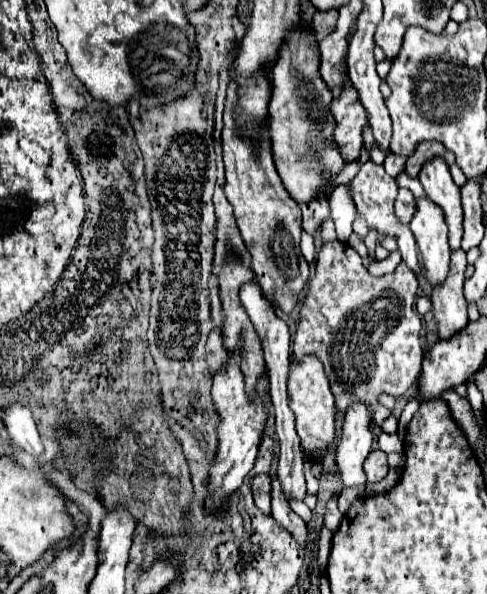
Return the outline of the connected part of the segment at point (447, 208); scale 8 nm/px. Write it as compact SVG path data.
M434 156L424 162L420 170L420 182L424 186L426 196L444 210L450 228L450 250L456 252L460 248L462 238L462 204L460 188L450 178L450 168L446 160L442 156Z

